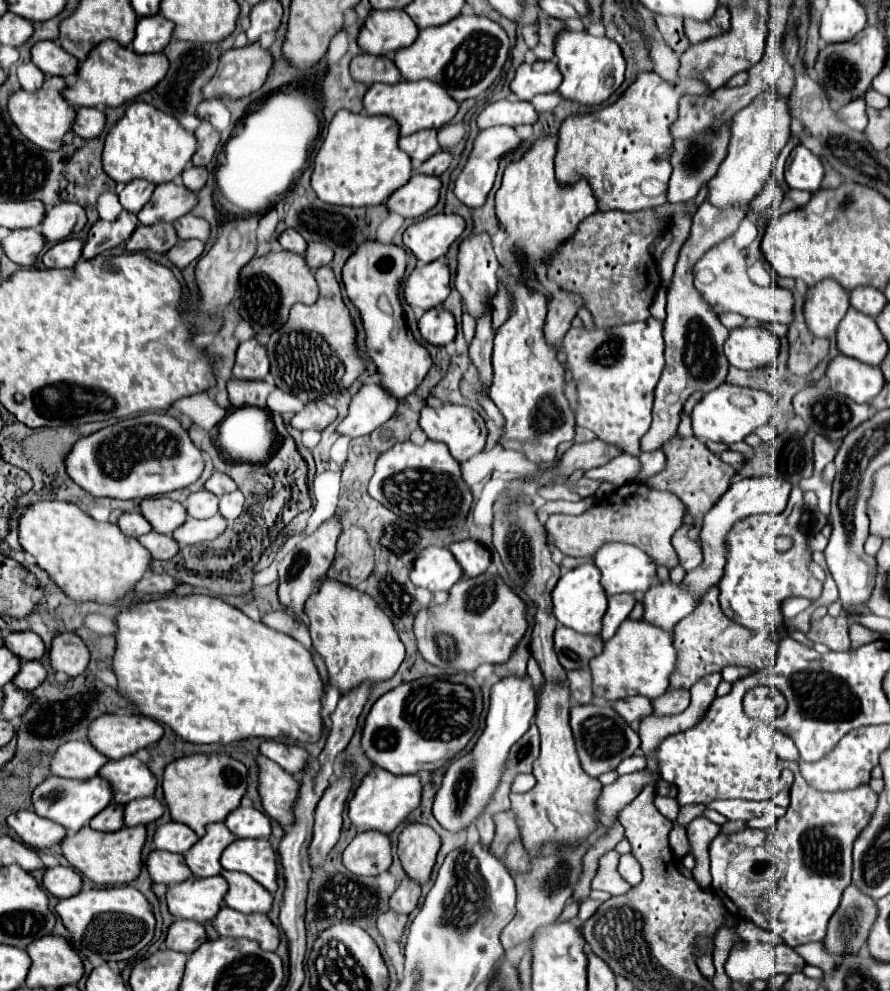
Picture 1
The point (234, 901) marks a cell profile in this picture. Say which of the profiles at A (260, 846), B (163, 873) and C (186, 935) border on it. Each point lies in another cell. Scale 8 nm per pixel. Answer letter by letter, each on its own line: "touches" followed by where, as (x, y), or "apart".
A: touches (252, 878)
B: apart
C: apart

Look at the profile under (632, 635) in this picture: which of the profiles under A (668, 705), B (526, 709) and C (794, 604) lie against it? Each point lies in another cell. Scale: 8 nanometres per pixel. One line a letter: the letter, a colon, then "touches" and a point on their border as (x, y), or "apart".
A: touches (661, 694)
B: apart
C: apart

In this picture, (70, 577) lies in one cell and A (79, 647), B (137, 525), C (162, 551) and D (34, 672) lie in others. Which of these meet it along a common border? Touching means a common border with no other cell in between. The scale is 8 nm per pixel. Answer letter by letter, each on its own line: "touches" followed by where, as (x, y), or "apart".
A: apart
B: touches (124, 532)
C: touches (145, 547)
D: apart

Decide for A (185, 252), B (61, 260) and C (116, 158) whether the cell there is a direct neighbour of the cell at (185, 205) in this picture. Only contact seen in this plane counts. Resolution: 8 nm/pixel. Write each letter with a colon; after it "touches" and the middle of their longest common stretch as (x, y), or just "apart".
A: apart
B: apart
C: touches (167, 182)

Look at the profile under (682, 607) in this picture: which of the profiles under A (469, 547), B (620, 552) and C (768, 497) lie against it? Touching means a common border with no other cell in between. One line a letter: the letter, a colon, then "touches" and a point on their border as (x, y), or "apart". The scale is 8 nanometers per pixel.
A: apart
B: touches (648, 588)
C: touches (688, 590)

